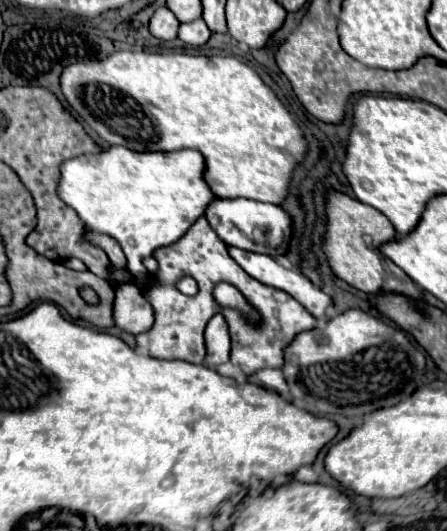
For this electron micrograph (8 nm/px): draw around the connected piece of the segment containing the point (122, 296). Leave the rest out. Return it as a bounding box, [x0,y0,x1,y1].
[112,283,152,335]

